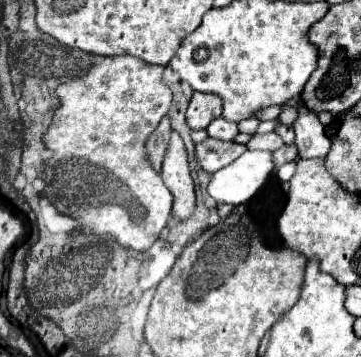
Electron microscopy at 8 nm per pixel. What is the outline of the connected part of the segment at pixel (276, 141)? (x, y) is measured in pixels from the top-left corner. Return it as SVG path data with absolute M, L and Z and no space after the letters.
M265 133L265 135L253 135L251 141L247 143L249 149L265 149L265 151L275 151L283 145L283 139L277 133Z

